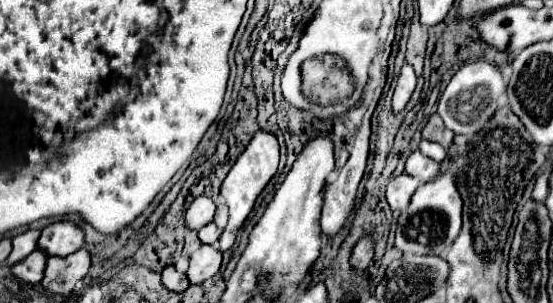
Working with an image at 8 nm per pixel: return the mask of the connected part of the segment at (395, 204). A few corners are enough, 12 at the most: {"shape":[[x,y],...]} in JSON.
{"shape":[[401,173],[387,185],[393,211],[407,209],[417,179]]}

